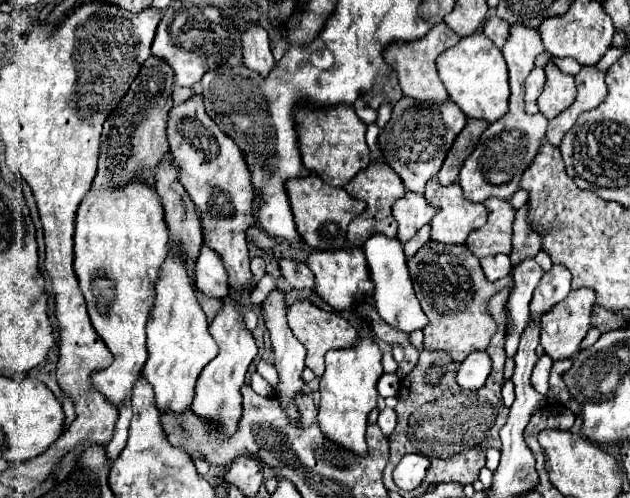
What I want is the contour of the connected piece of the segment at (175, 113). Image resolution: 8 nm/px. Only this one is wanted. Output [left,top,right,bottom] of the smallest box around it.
[167,96,255,292]

